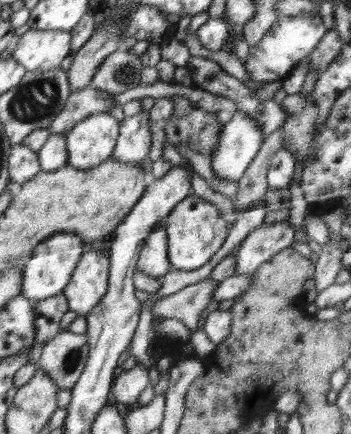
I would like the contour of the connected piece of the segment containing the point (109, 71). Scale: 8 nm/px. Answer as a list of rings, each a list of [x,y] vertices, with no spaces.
[[[123,48],[103,60],[90,84],[96,89],[119,94],[140,84],[143,68],[140,56]]]

